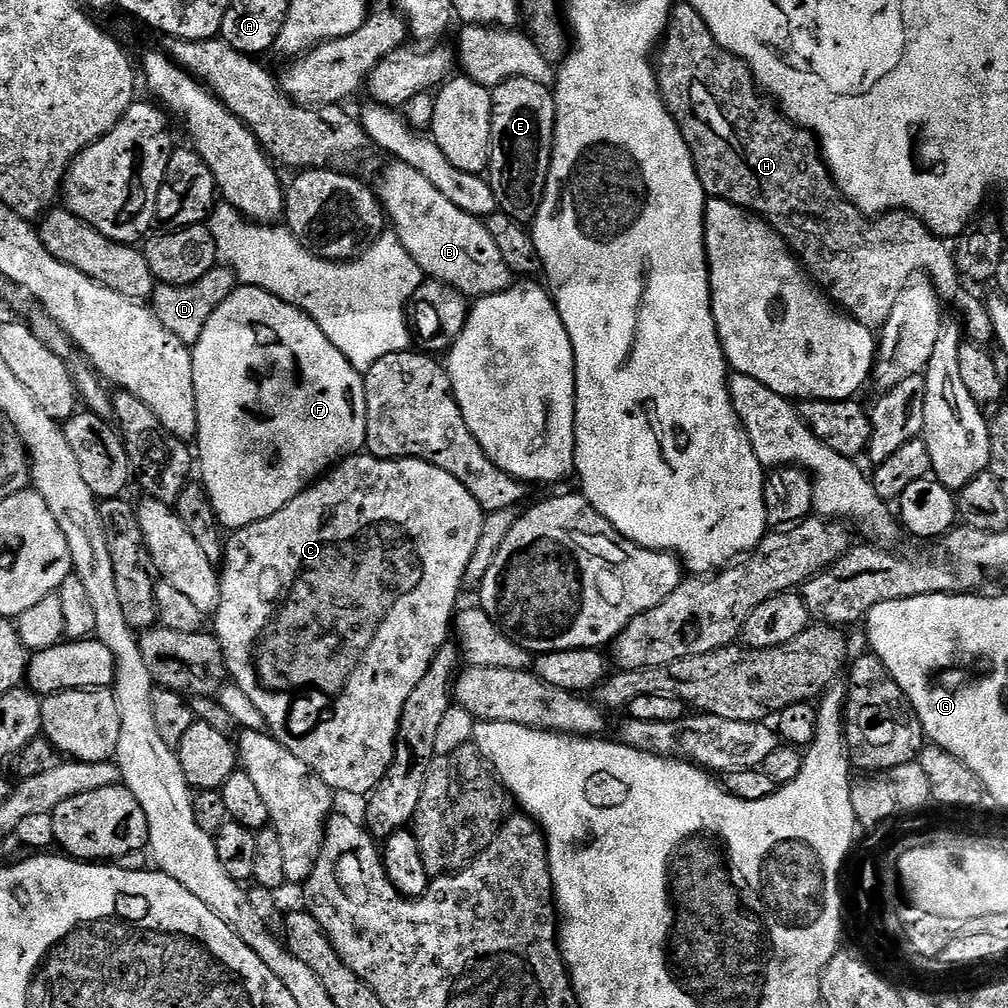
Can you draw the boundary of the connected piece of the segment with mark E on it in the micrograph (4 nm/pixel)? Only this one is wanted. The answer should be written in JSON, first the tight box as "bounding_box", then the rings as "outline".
{"bounding_box":[486,78,556,225],"outline":[[[514,78],[496,85],[492,93],[492,147],[488,153],[486,179],[492,188],[499,211],[527,225],[536,216],[546,190],[546,178],[552,161],[552,143],[556,137],[556,97],[546,84],[530,82],[530,78]]]}

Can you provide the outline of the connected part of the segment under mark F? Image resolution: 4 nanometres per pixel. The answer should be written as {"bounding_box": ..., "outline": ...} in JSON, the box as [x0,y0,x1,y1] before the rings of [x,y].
{"bounding_box":[192,286,366,530],"outline":[[[237,286],[226,298],[226,302],[222,302],[222,306],[218,306],[210,314],[210,322],[206,322],[206,330],[202,330],[202,338],[198,338],[198,342],[192,348],[192,361],[194,362],[194,394],[196,395],[196,406],[198,408],[198,420],[196,426],[196,438],[194,441],[195,451],[198,453],[198,472],[200,468],[199,479],[204,485],[204,489],[208,491],[208,500],[212,503],[212,509],[216,512],[216,518],[220,521],[225,529],[235,530],[237,528],[245,528],[254,522],[262,522],[262,518],[270,518],[270,514],[278,514],[278,510],[282,510],[282,506],[286,506],[294,498],[298,498],[298,494],[302,494],[308,489],[310,484],[315,484],[325,472],[329,471],[333,466],[340,463],[341,460],[357,455],[366,445],[366,394],[364,393],[364,377],[352,363],[337,353],[334,342],[330,342],[330,338],[326,338],[326,334],[322,334],[318,330],[316,324],[302,310],[298,310],[294,306],[290,306],[286,302],[282,302],[282,298],[278,298],[274,294],[270,294],[261,288],[250,288],[247,286]]]}

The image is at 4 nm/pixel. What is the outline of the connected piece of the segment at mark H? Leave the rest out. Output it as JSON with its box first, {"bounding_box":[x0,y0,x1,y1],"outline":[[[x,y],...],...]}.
{"bounding_box":[654,2,994,346],"outline":[[[680,2],[673,7],[672,15],[668,17],[668,29],[664,31],[663,39],[658,45],[654,67],[660,96],[690,150],[705,193],[709,197],[725,200],[758,214],[775,232],[780,233],[809,277],[843,311],[853,316],[862,326],[879,330],[890,318],[898,293],[913,277],[923,274],[934,285],[936,295],[941,301],[957,308],[955,311],[962,317],[963,331],[971,343],[981,346],[993,343],[994,322],[990,322],[987,303],[964,289],[953,249],[949,245],[947,248],[944,245],[947,243],[931,232],[912,212],[897,210],[873,218],[864,215],[845,200],[820,155],[820,145],[816,143],[816,137],[805,128],[796,127],[778,110],[777,105],[765,95],[753,78],[748,64],[716,41],[694,6]]]}

